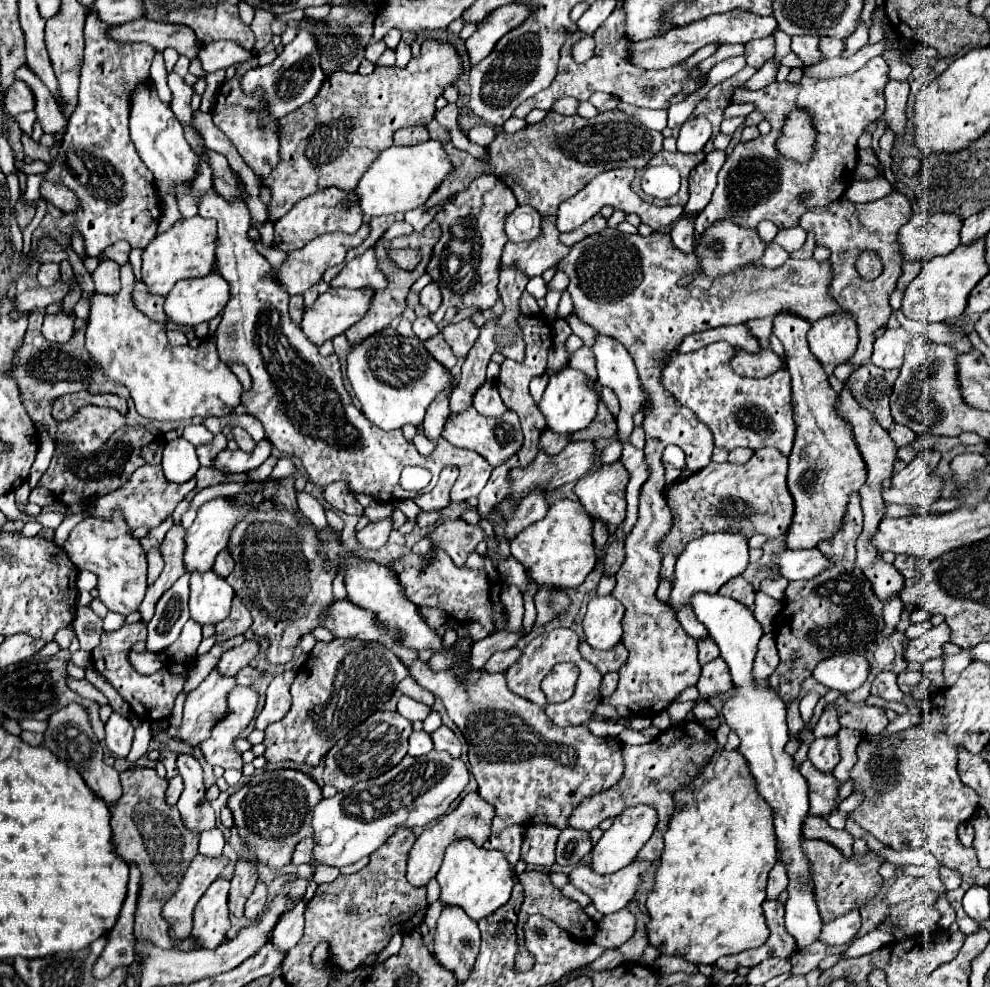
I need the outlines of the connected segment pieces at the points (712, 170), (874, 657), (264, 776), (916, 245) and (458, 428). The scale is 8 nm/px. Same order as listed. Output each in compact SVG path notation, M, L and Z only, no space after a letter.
M713 150L705 156L705 160L691 170L689 174L689 202L685 204L685 214L693 214L693 212L701 212L709 200L711 194L715 190L715 182L717 182L717 172L721 170L725 162L725 152L721 150Z
M859 492L849 496L847 510L843 514L843 524L835 536L819 542L817 548L825 552L825 556L843 556L843 564L839 568L831 568L831 572L823 572L815 580L789 582L785 590L785 604L777 618L777 652L781 656L781 664L767 678L767 686L774 690L785 704L799 700L799 688L805 678L811 676L815 666L831 656L847 654L853 650L863 650L869 658L871 670L867 680L867 696L871 690L871 682L879 672L895 672L899 674L907 670L923 670L921 664L911 664L901 654L901 634L895 632L891 638L881 636L883 616L881 604L875 600L871 592L869 580L855 566L855 540L859 538L863 528L863 512L859 506Z
M281 768L281 770L259 770L257 774L253 774L237 792L233 792L229 796L227 806L231 808L235 828L241 836L245 848L249 850L249 860L257 862L257 864L265 864L271 870L279 870L279 868L285 868L291 864L291 856L293 856L295 846L303 838L313 836L311 812L321 800L323 800L321 786L309 774L303 774L301 770Z
M913 214L899 230L903 260L931 260L953 252L959 244L961 218L955 214Z
M469 408L467 412L459 414L459 416L451 416L451 420L445 424L443 430L443 438L449 440L453 446L457 448L467 448L467 450L475 450L477 454L481 454L493 468L497 468L499 464L507 462L513 454L519 452L519 448L523 446L523 432L521 432L521 424L515 412L507 412L501 418L485 418L479 412L475 412L475 408Z

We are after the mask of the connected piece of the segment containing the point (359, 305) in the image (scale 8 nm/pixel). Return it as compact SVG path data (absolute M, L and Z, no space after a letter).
M363 286L363 288L331 288L325 294L319 294L313 308L305 310L301 330L309 336L309 340L313 344L319 346L325 340L331 340L331 338L343 334L353 324L357 324L367 314L367 308L371 306L373 294L375 294L375 290L371 286Z

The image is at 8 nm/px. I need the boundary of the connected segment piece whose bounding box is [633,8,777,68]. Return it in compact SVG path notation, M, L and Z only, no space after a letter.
M735 8L731 12L711 14L707 18L695 20L691 24L673 28L673 30L669 30L663 36L655 36L651 40L635 42L633 44L633 60L641 68L669 68L671 64L677 64L679 60L689 58L691 54L695 54L699 48L703 48L709 42L741 42L741 44L747 44L753 38L763 38L763 36L773 34L775 26L777 26L777 21L772 15L759 16L755 12L749 12L749 10L743 10L743 8Z

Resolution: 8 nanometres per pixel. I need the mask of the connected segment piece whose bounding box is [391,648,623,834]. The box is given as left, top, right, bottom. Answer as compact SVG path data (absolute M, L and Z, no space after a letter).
M391 648L409 668L409 674L433 696L439 696L447 708L449 718L463 732L469 746L469 764L475 780L479 782L479 794L495 806L495 820L491 826L493 834L499 834L503 828L519 824L553 824L557 828L567 828L571 812L589 796L599 794L601 790L611 788L619 782L623 774L623 758L621 758L621 740L619 738L597 738L589 732L587 726L555 726L537 704L523 700L507 688L505 674L487 674L479 676L471 688L463 688L463 684L455 684L455 676L443 670L433 674L425 662L417 660L415 652L403 652L403 648Z

